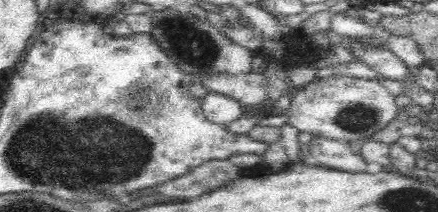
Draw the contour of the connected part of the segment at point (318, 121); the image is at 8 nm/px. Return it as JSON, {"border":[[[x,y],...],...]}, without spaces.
{"border":[[[329,77],[316,83],[309,83],[294,92],[290,109],[282,116],[275,115],[257,121],[257,127],[280,128],[289,122],[299,133],[307,132],[312,138],[351,142],[369,138],[382,130],[399,114],[395,97],[373,79],[354,77]]]}

